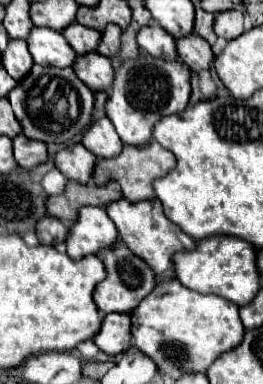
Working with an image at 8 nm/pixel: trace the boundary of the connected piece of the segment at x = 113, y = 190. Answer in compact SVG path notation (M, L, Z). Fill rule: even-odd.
M113 181L107 183L105 187L97 187L95 183L87 183L87 185L67 183L61 195L47 199L47 213L61 221L67 219L69 223L73 223L81 207L87 207L87 205L105 207L107 203L113 203L119 199L123 199L121 187Z

